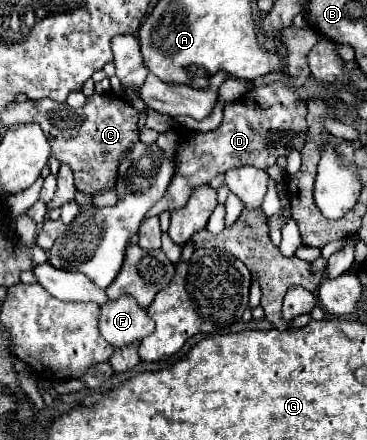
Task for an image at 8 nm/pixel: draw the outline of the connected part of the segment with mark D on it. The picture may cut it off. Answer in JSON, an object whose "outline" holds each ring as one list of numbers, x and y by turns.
{"outline":[[281,81,251,89,241,101,223,107,223,123,209,133,191,131,179,145,175,153,175,179,171,179,165,197,149,211,149,215,159,215,159,211,173,211,187,203,193,187,207,185,213,177,225,175,233,167,255,165,259,169,273,167,277,157,287,157,289,151,301,151,307,141,307,103,297,95,297,91]]}

